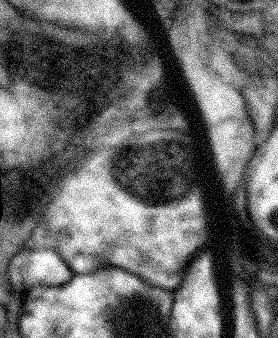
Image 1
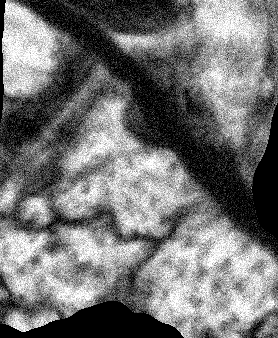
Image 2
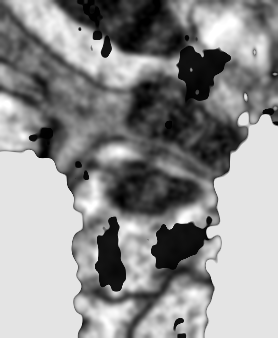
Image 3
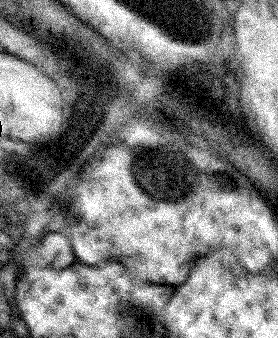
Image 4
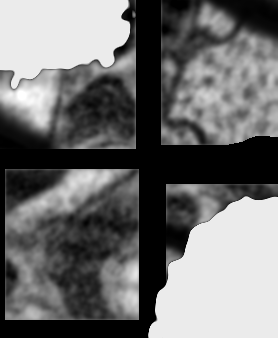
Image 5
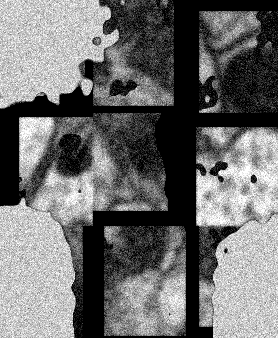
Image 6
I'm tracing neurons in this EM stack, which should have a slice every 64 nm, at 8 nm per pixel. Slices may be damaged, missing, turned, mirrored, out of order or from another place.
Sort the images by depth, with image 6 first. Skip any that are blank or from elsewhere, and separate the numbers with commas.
6, 1, 5, 4, 2, 3

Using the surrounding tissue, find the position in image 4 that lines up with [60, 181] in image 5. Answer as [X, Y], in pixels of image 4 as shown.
[118, 2]

